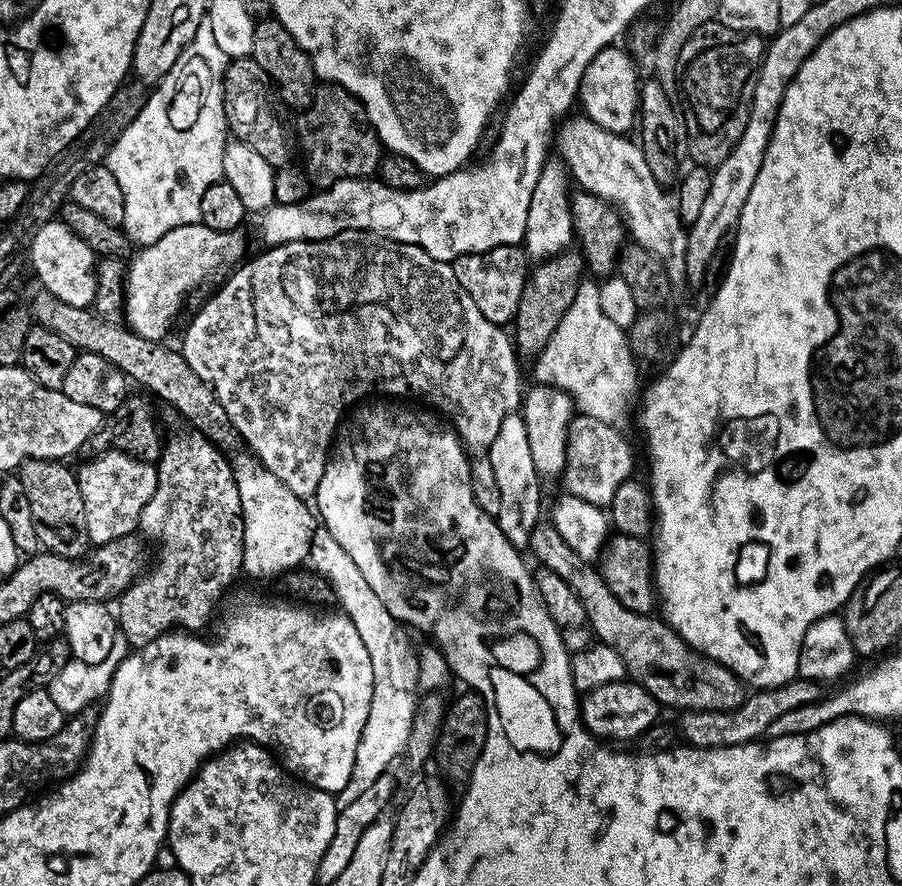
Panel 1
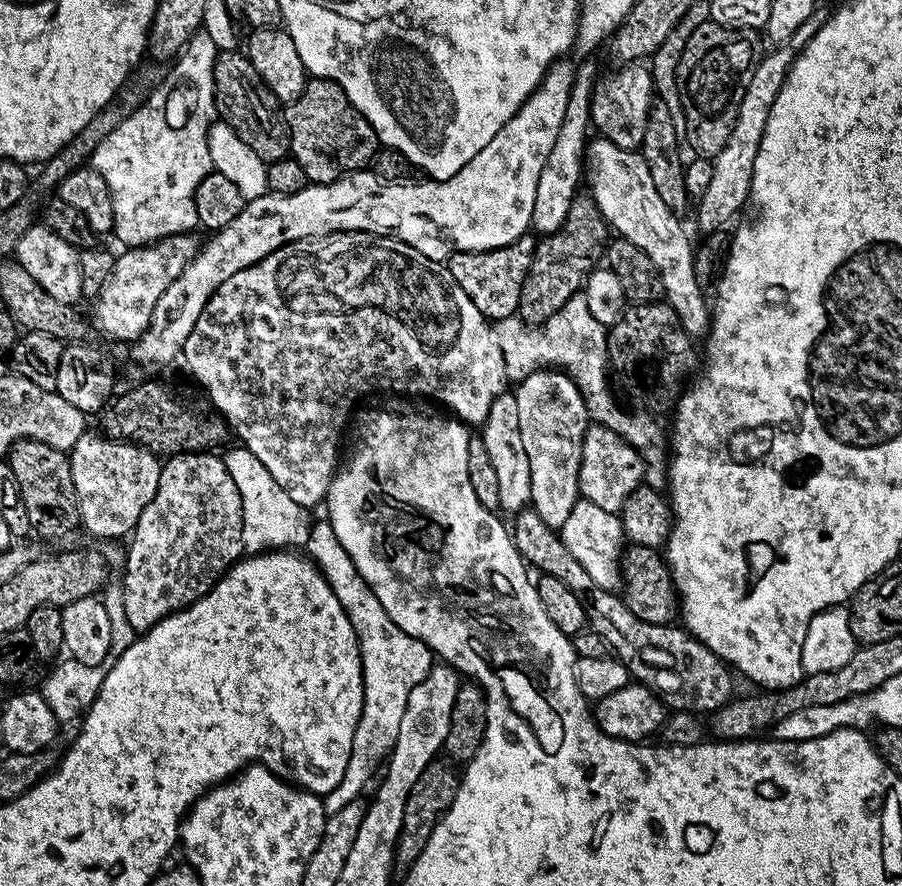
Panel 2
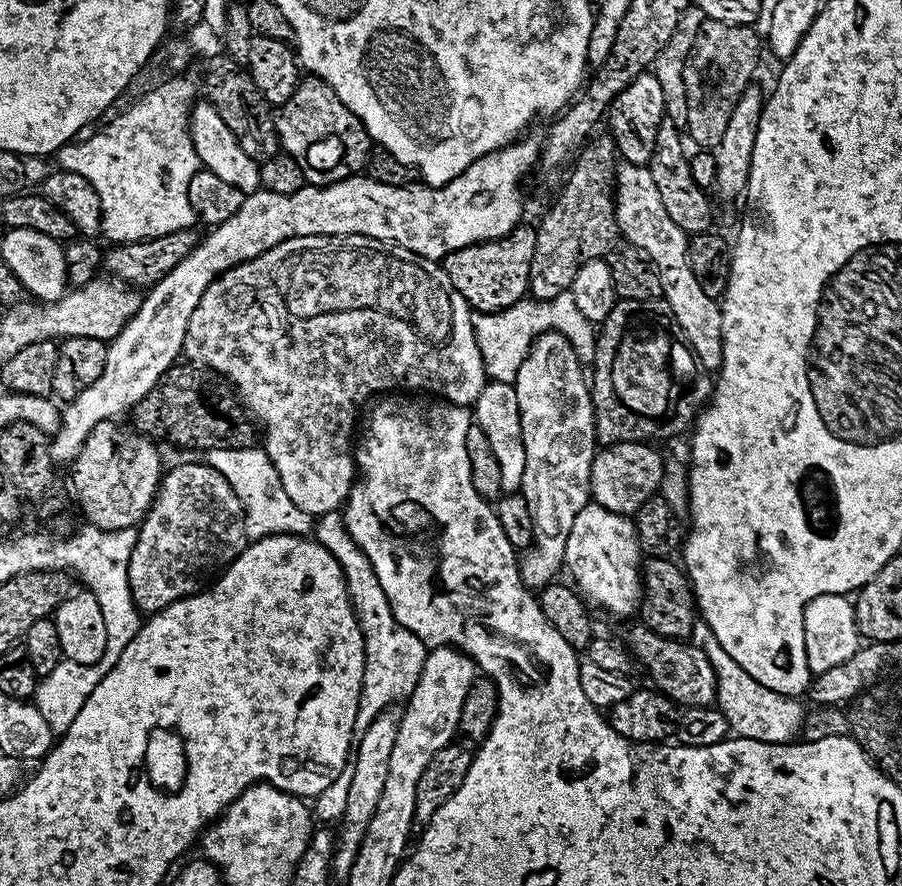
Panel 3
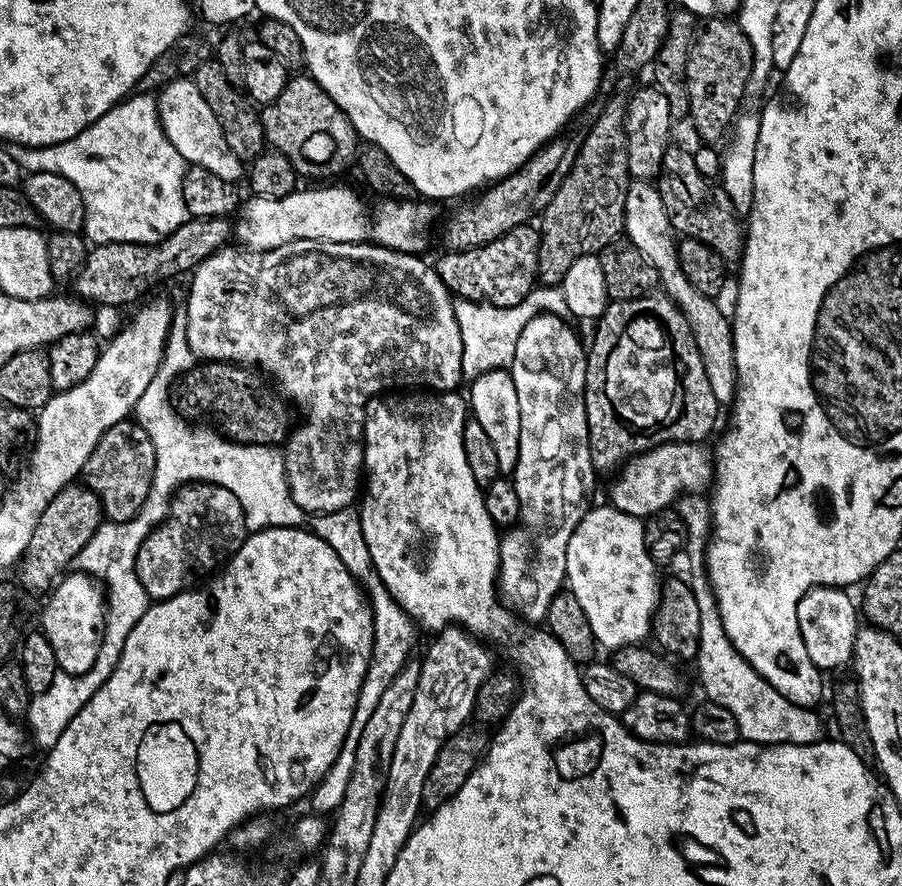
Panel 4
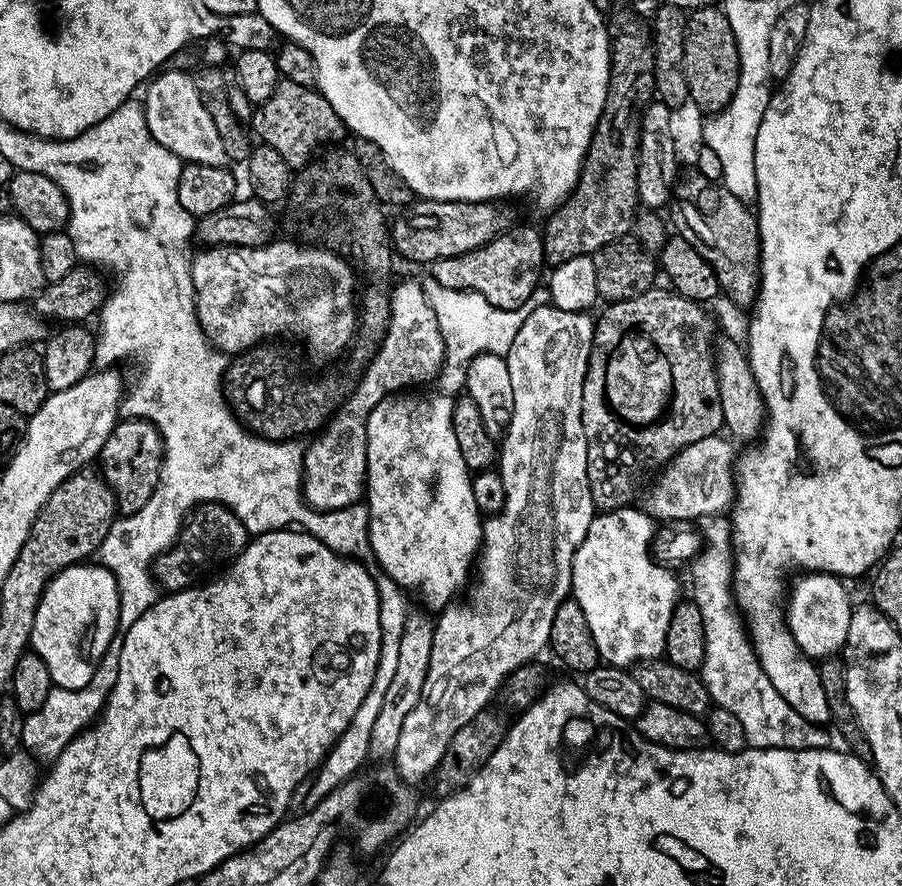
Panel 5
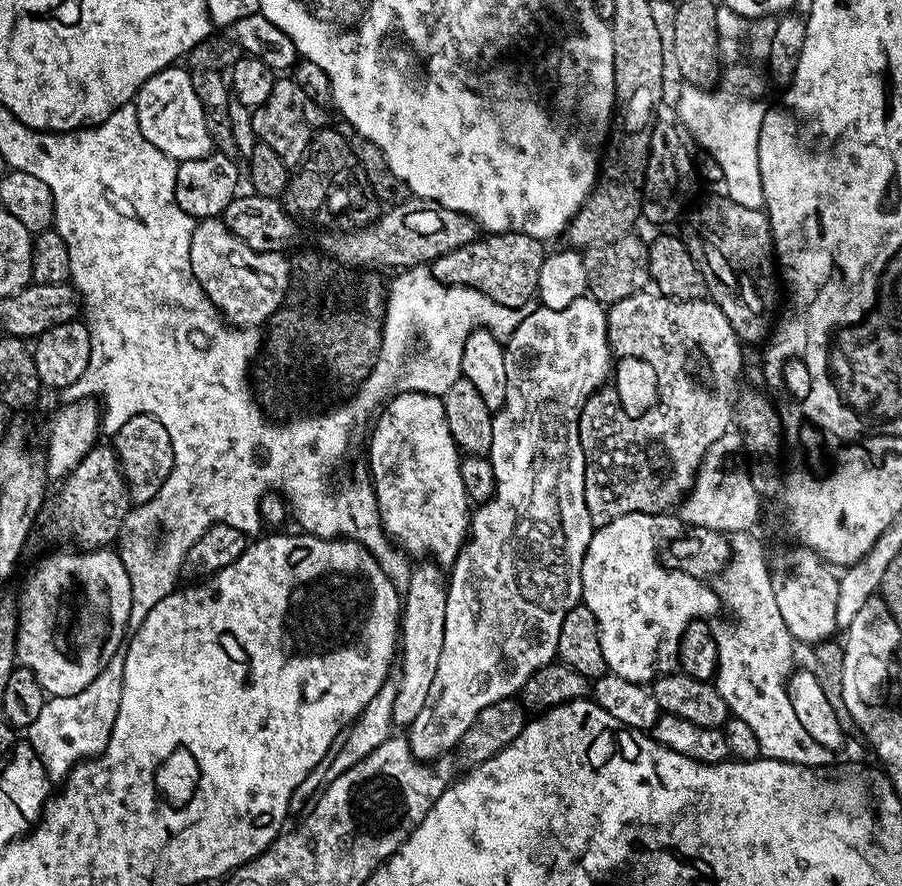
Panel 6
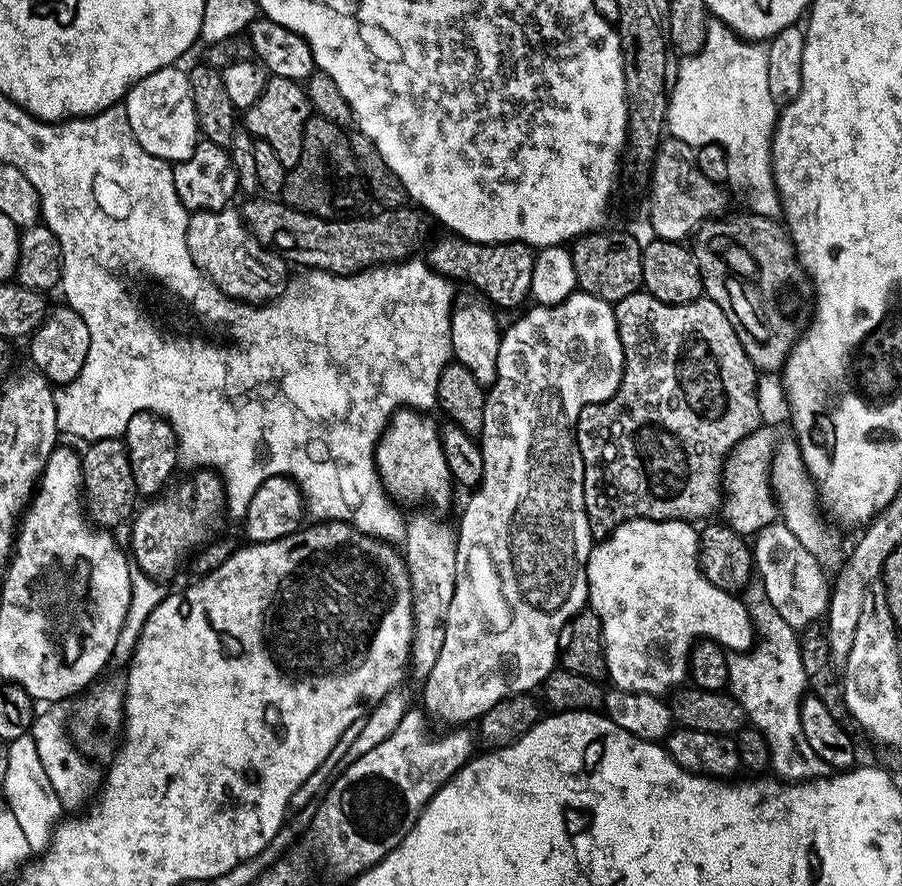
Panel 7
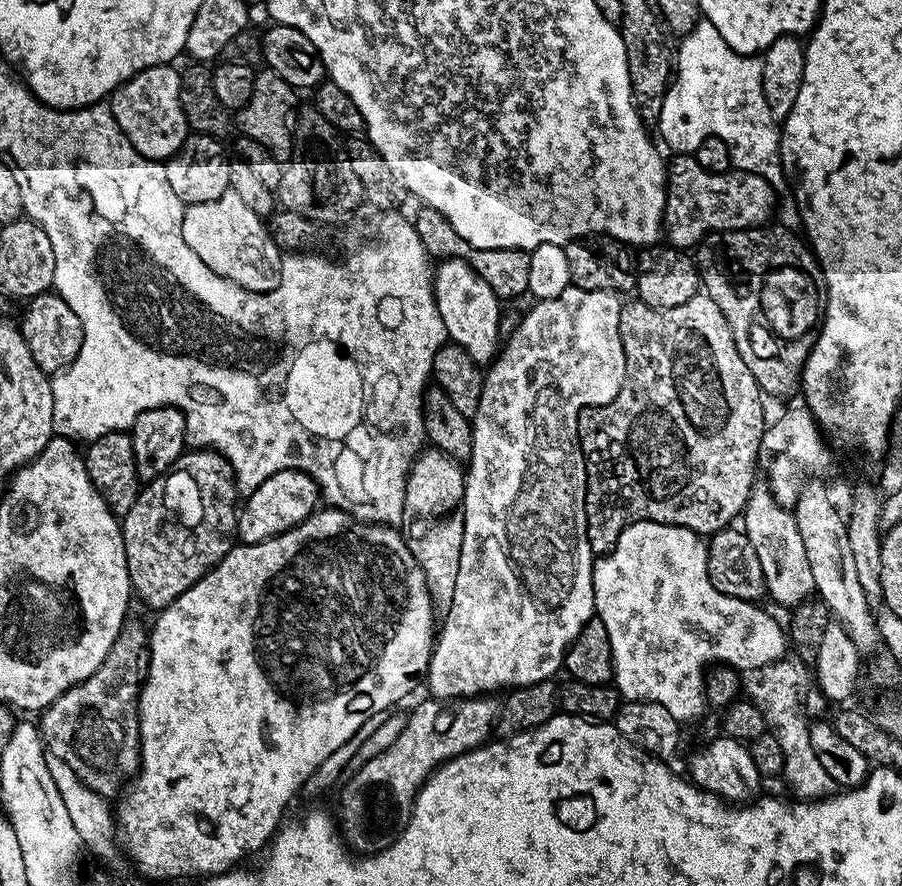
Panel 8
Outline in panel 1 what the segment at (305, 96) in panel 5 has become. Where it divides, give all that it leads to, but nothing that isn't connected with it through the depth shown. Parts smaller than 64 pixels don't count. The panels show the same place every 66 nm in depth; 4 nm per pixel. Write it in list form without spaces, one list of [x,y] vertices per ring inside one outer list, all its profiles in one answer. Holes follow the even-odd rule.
[[[325,83],[323,86],[317,87],[315,89],[311,104],[307,105],[299,113],[300,116],[300,144],[298,140],[298,148],[304,151],[304,160],[303,163],[306,165],[306,171],[309,176],[312,177],[313,181],[317,185],[327,186],[329,184],[335,184],[338,180],[358,180],[361,178],[368,178],[373,175],[379,169],[380,161],[382,159],[382,145],[378,137],[376,137],[376,131],[372,128],[372,123],[368,121],[368,115],[366,110],[360,105],[360,99],[358,99],[354,94],[347,92],[344,87],[340,84],[330,84]]]

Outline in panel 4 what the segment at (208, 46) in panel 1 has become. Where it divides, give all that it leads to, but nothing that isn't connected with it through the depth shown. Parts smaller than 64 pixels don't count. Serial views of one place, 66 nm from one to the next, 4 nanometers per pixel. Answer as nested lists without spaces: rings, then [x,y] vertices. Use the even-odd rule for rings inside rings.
[[[129,95],[123,102],[113,103],[112,107],[105,111],[104,116],[98,118],[98,122],[89,124],[86,130],[82,130],[74,138],[63,140],[61,144],[55,144],[52,148],[35,149],[35,151],[31,153],[31,156],[33,162],[36,163],[33,164],[35,171],[57,172],[58,174],[62,174],[62,178],[66,178],[70,182],[74,182],[74,186],[78,186],[78,194],[82,194],[82,198],[84,199],[84,226],[82,232],[93,245],[122,243],[157,244],[160,240],[165,240],[170,234],[174,234],[174,230],[178,230],[178,226],[182,226],[190,219],[188,211],[186,210],[186,202],[182,198],[182,182],[184,181],[186,162],[182,158],[182,154],[178,154],[178,150],[168,141],[166,134],[162,130],[162,126],[160,125],[160,113],[158,111],[158,100],[155,95]]]

